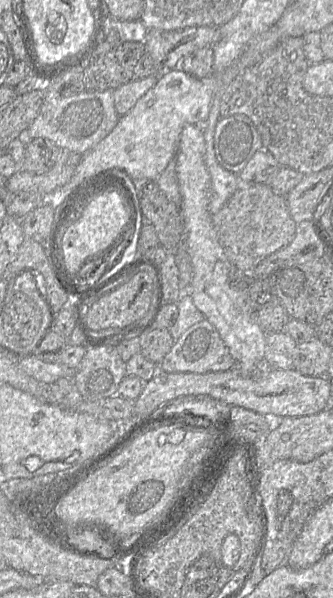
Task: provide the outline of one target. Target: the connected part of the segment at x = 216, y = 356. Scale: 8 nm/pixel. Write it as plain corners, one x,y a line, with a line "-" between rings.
206,319
187,329
176,340
158,365
158,371
165,373
211,373
231,370
235,360
223,343
214,326

